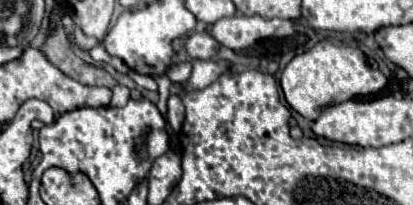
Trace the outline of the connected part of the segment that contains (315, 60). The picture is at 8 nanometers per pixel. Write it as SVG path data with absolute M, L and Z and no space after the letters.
M330 39L321 40L312 48L295 56L285 66L279 82L289 106L307 120L315 120L325 106L341 104L355 96L377 94L387 84L385 76L379 70L367 66L365 54L359 48L333 42Z

